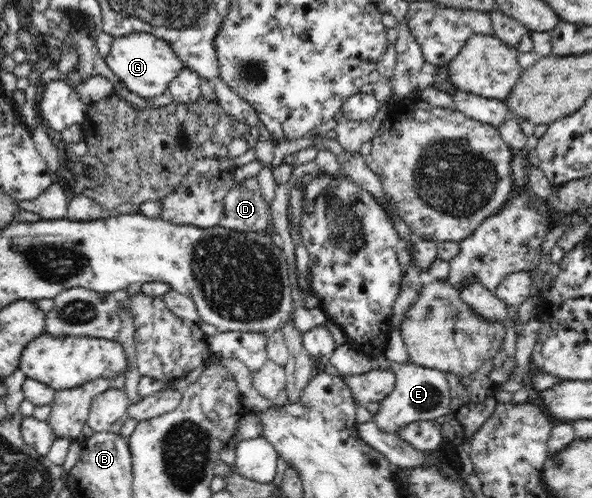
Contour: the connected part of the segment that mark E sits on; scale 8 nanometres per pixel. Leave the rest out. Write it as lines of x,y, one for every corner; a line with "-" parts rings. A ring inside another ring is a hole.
412,364
391,366
395,375
394,390
381,402
381,409
372,420
386,432
399,432
401,426
415,421
436,420
447,416
452,411
452,395
448,384
448,376
439,370

